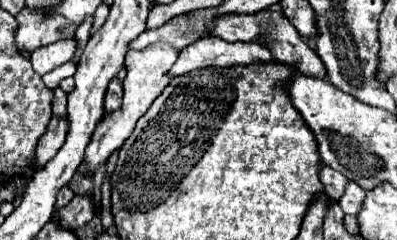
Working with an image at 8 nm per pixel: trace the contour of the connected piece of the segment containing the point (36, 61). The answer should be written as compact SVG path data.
M60 40L60 42L54 42L50 46L38 48L30 56L32 68L40 76L44 76L46 72L54 70L56 66L60 66L64 62L70 62L72 56L74 56L74 50L76 50L76 42L74 40Z

